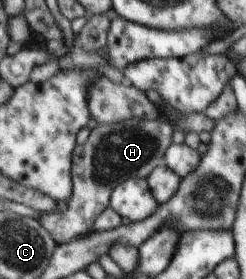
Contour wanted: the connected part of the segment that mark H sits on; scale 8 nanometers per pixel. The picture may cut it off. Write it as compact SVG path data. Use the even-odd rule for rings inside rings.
M165 119L158 120L124 120L120 124L100 125L91 129L87 142L77 145L74 149L71 172L73 181L73 194L69 199L66 211L43 212L39 222L48 230L57 244L72 241L77 237L88 235L93 231L94 220L104 211L110 203L114 188L127 175L130 177L147 178L149 173L164 163L165 151L172 143L173 127Z

